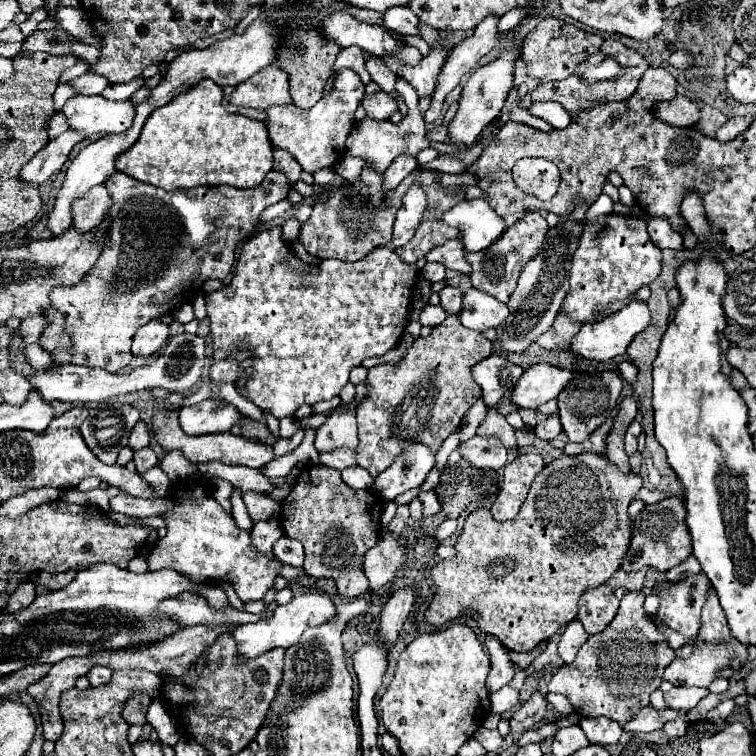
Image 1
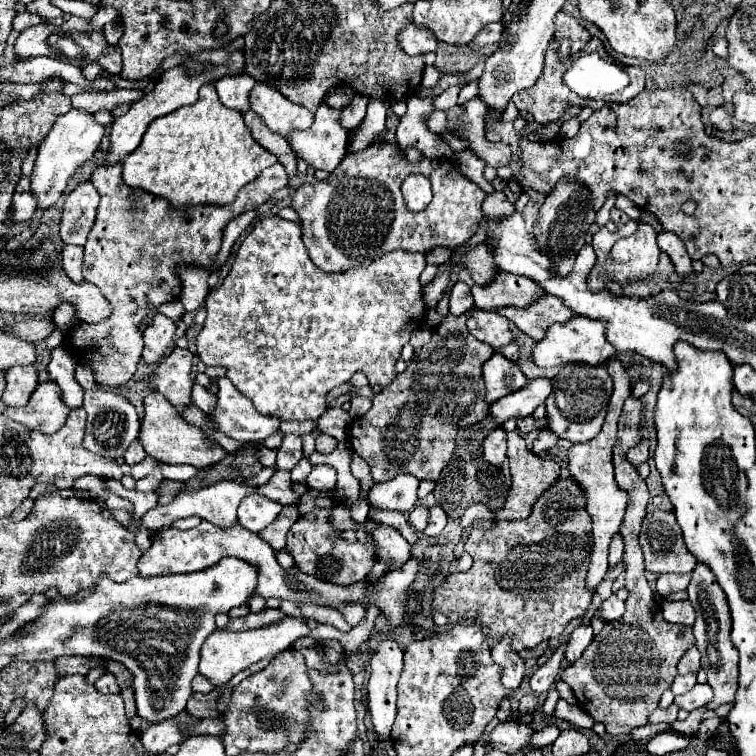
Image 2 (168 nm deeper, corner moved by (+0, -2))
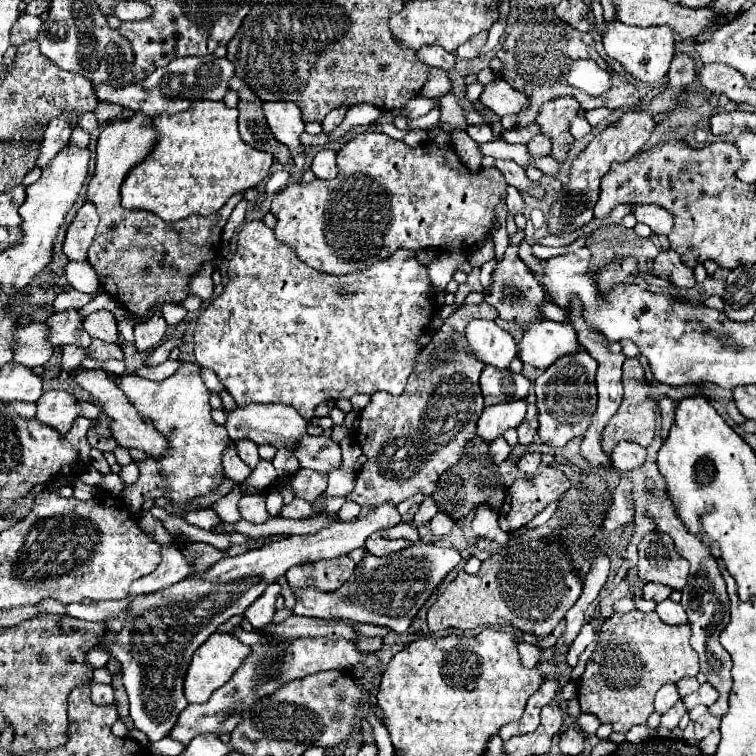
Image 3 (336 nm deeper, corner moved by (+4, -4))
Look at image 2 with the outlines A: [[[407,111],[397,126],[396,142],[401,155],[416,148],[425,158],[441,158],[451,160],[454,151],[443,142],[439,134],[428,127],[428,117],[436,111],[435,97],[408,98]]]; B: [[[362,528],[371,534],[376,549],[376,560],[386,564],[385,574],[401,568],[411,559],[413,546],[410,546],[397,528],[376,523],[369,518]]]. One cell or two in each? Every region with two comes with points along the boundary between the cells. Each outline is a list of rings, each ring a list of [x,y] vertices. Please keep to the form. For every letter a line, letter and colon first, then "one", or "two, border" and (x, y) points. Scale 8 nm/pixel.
A: one
B: one

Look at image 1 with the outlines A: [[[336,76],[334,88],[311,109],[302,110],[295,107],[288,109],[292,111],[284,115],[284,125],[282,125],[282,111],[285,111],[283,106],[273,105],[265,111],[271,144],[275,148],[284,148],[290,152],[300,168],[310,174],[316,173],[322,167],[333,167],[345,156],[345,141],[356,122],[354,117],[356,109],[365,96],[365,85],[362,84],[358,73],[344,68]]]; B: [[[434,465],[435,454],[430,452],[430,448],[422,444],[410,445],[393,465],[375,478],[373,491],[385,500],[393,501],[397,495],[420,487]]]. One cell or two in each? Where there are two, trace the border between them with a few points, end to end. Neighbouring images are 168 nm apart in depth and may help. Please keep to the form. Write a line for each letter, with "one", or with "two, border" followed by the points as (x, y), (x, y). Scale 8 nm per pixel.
A: one
B: one

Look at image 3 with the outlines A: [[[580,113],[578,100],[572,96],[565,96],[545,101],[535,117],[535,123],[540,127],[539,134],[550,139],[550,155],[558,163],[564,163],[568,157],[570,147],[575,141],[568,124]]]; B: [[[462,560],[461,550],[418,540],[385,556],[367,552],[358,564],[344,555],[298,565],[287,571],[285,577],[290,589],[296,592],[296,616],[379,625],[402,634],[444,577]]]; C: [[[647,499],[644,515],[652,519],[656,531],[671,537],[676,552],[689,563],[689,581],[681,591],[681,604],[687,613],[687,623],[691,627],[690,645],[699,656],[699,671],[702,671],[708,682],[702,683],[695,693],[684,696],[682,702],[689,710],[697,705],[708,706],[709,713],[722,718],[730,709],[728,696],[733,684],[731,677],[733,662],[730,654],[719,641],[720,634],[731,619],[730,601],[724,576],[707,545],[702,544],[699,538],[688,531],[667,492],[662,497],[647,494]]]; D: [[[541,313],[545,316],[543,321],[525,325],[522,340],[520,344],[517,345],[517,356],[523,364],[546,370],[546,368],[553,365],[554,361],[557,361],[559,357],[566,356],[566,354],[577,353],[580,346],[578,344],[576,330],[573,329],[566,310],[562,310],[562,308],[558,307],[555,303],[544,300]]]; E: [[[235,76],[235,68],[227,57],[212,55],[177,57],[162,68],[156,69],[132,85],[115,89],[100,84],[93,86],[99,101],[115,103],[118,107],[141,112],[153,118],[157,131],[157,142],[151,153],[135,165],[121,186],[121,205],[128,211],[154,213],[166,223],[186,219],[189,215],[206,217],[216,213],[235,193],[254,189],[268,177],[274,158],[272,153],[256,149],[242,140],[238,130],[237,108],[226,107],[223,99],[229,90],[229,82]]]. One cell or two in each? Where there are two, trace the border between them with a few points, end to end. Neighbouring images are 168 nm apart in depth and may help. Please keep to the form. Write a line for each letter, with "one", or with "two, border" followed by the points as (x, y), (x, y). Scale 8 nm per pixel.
A: one
B: two, border (356, 564), (349, 579), (336, 589), (321, 592), (315, 588), (305, 587), (295, 591)
C: two, border (708, 682), (718, 693), (718, 698), (708, 706)
D: two, border (544, 318), (558, 322), (569, 321)
E: two, border (222, 101), (195, 100), (179, 112), (162, 112), (152, 117)

